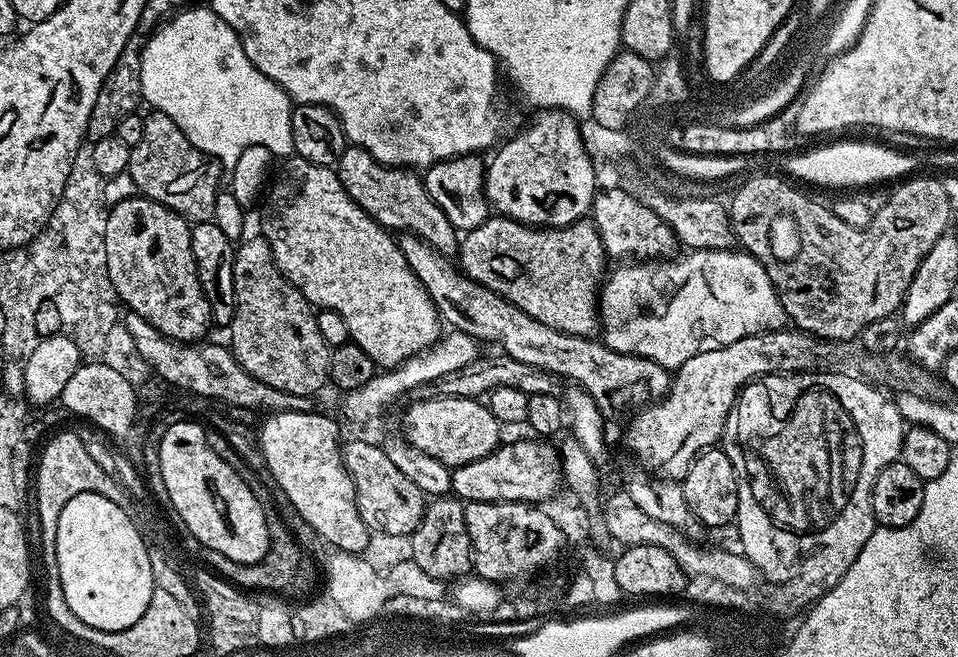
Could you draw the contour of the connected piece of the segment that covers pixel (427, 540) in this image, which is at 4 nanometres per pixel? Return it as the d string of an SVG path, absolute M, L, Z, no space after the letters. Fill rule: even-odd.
M452 494L437 496L425 503L422 522L410 537L410 558L430 574L431 578L450 582L452 579L455 581L457 578L467 577L473 571L472 543L466 530L464 505L465 501Z

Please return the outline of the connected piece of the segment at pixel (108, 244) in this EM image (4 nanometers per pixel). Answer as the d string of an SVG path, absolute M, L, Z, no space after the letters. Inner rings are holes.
M139 194L133 195L133 197L133 200L120 200L113 208L111 205L111 207L107 209L106 234L108 238L105 242L104 257L108 260L109 265L111 265L112 278L116 282L116 287L120 288L120 292L123 292L124 299L129 300L130 310L137 312L142 318L146 318L146 322L150 322L150 326L154 326L164 336L170 337L171 340L179 340L181 342L199 341L201 337L203 337L200 335L202 335L207 328L210 328L212 324L212 311L210 310L210 302L206 302L206 294L198 282L196 263L194 262L194 254L192 253L192 229L189 221L158 202L154 202Z

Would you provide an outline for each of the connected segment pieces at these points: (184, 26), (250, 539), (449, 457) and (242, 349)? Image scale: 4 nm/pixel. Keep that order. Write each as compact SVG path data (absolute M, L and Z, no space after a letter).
M211 7L179 12L167 21L168 25L157 27L143 47L143 103L152 104L148 106L169 116L193 146L215 160L221 169L231 170L242 150L250 146L264 146L276 158L291 157L292 97L253 66L246 58L246 50L242 50L239 34Z
M177 419L162 434L160 470L170 501L190 533L213 554L230 558L235 564L257 564L268 549L262 506L250 486L211 450L205 425L188 419Z
M439 396L429 400L412 400L409 405L404 412L404 439L422 450L422 454L438 458L438 462L442 462L447 468L457 468L478 458L486 458L486 454L490 454L502 443L500 421L494 418L487 403L479 399Z
M260 234L255 236L253 240L245 239L236 248L236 257L234 258L236 313L230 325L230 331L232 331L231 350L236 355L239 364L250 374L254 374L254 378L266 382L266 386L286 390L286 394L315 397L316 391L324 383L327 385L330 380L328 374L330 349L322 338L322 333L318 330L313 305L309 304L308 299L280 273L268 241Z

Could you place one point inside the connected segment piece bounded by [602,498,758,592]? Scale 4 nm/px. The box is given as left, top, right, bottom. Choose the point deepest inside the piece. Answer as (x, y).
(624, 522)

